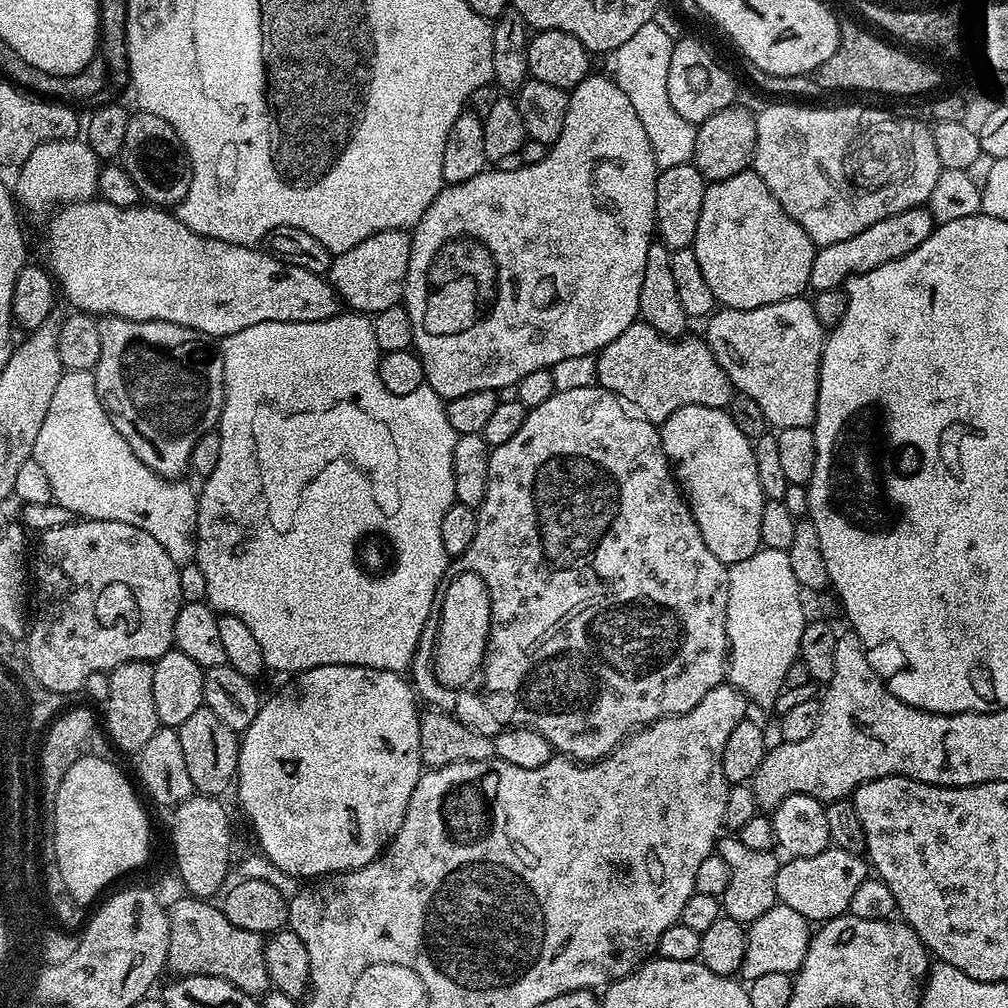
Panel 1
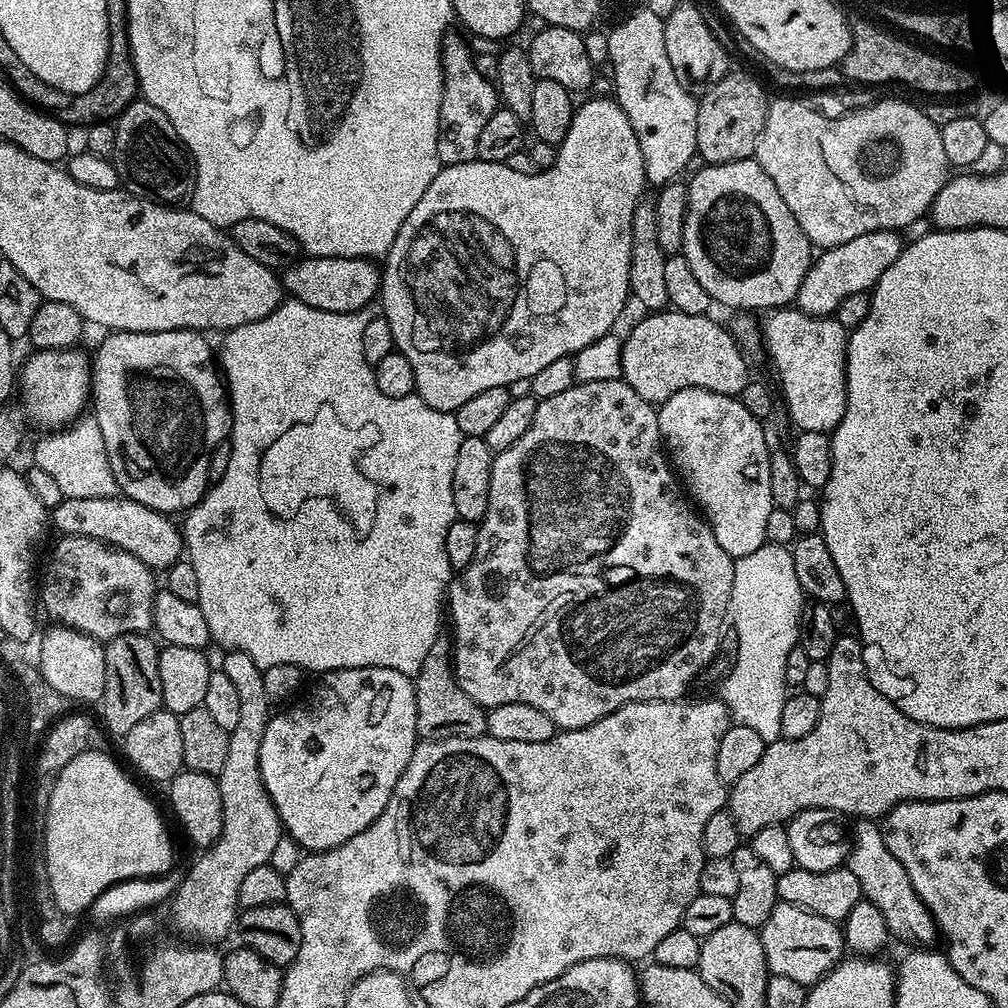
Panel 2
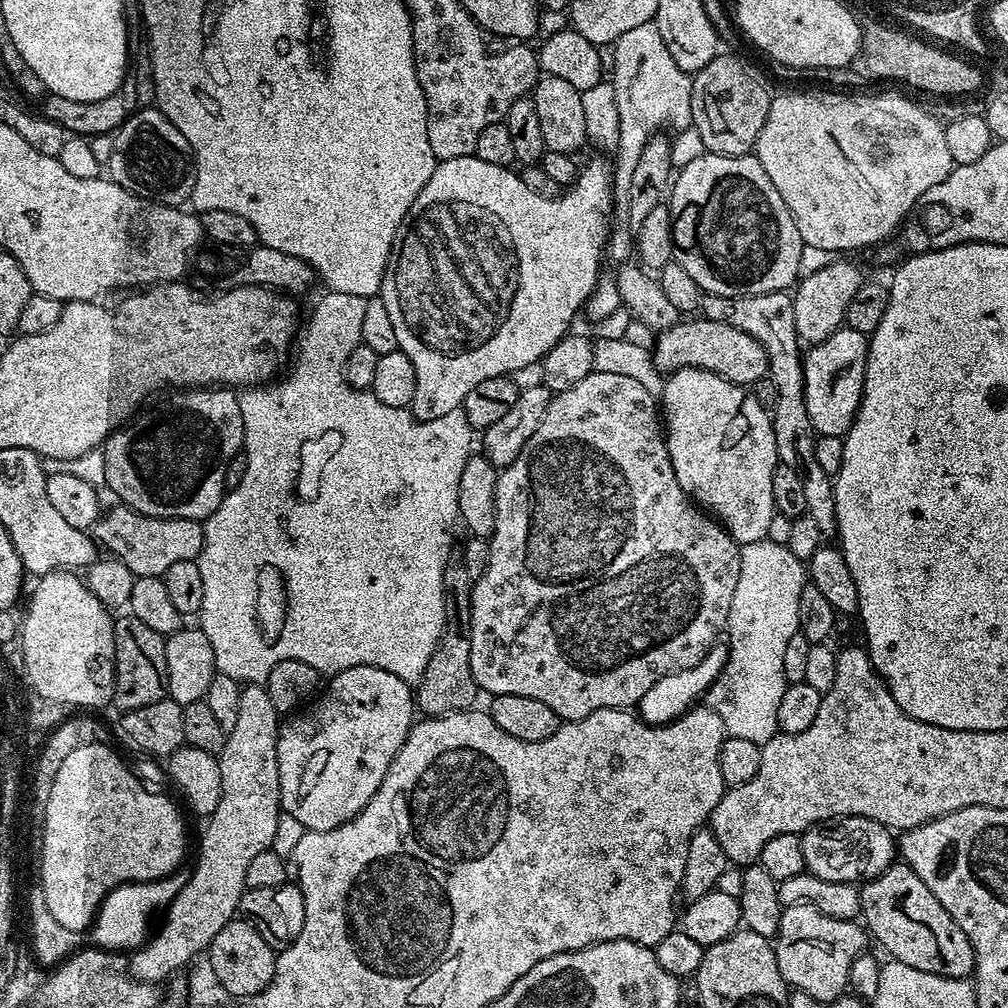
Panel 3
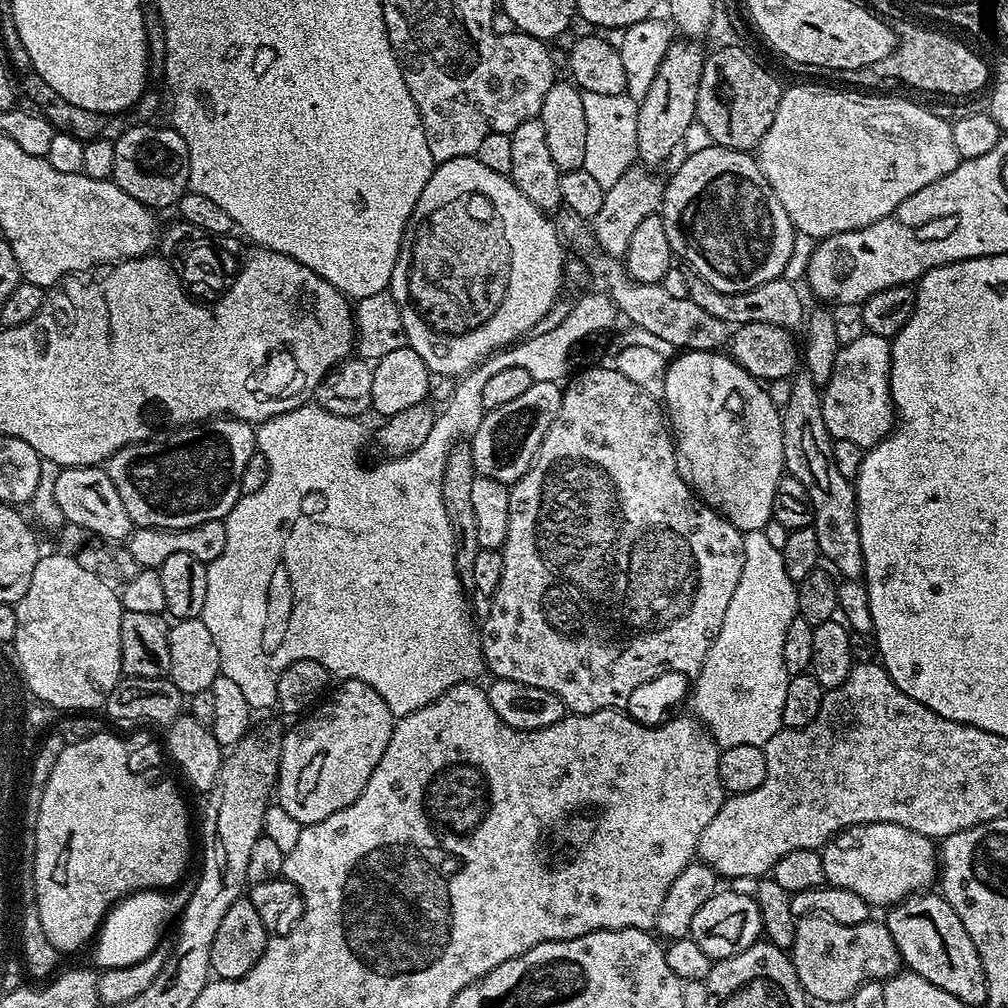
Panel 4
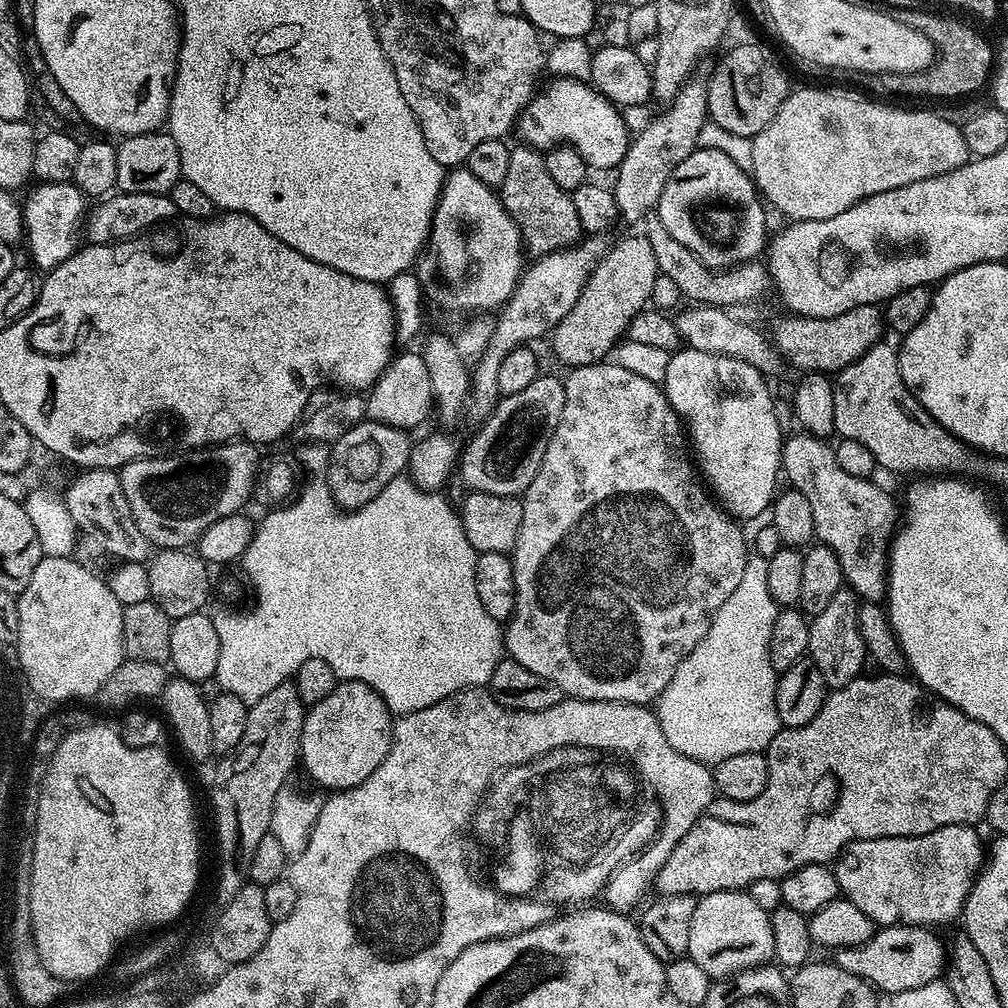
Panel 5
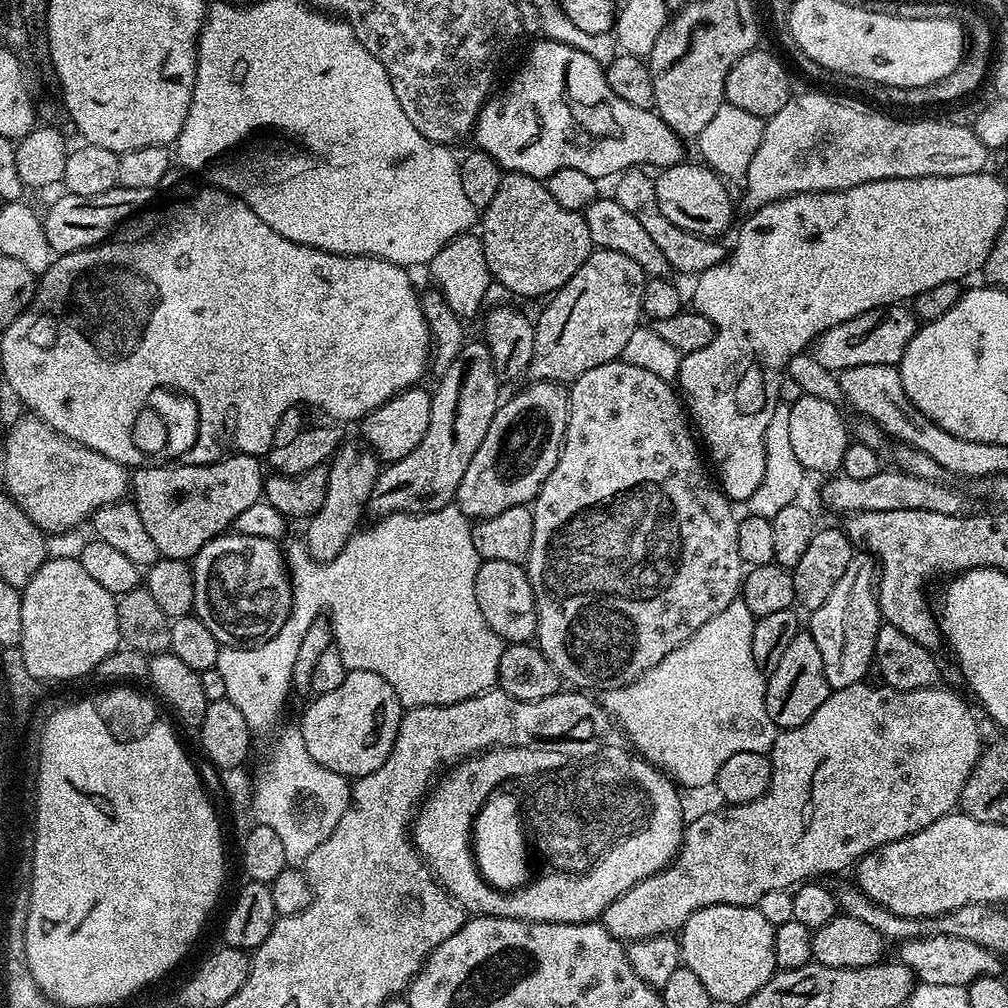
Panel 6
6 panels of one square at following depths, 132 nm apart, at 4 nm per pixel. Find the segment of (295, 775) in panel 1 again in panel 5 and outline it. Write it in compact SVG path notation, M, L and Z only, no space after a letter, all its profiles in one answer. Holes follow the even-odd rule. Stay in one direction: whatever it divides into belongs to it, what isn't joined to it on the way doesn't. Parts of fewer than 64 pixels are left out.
M355 679L337 683L328 697L304 713L299 759L305 774L327 790L353 788L366 782L390 750L393 713L371 683Z

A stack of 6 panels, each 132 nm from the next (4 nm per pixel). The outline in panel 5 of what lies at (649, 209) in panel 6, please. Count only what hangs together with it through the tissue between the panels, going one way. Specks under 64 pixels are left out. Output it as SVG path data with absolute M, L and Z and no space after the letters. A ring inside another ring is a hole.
M649 219L647 224L646 235L650 246L654 246L654 262L658 262L660 275L672 279L677 284L685 301L696 306L732 310L735 309L736 300L760 300L767 292L773 291L772 275L768 273L767 263L755 259L749 260L747 264L738 264L734 268L708 268L693 252L686 250L686 246L682 246L678 238L671 236L670 230L662 226L660 219Z

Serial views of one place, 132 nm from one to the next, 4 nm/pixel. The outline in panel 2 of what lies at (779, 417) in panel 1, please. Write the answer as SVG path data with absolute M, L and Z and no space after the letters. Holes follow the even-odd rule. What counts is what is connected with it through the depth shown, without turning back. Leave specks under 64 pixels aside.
M795 306L775 309L762 324L762 348L768 351L768 360L776 371L780 383L778 396L782 408L788 411L793 429L801 432L826 432L831 434L846 414L846 354L848 353L849 329L844 328L832 316L811 316Z

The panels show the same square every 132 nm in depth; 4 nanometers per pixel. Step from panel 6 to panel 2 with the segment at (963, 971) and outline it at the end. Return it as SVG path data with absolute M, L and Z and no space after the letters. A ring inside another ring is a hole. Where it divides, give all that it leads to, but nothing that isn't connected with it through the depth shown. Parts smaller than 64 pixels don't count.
M777 902L774 910L770 910L770 918L766 918L759 934L769 973L791 978L793 982L805 986L824 979L824 975L840 963L846 952L844 933L837 921L818 918L818 914L810 914L810 910L802 910L783 902Z

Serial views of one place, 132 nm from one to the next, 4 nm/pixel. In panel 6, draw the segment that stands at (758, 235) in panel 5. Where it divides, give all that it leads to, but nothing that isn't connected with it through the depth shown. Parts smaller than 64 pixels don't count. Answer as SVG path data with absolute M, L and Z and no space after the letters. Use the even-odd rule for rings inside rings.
M700 162L695 163L675 164L663 169L655 177L658 206L662 210L662 214L666 214L666 218L670 218L670 222L674 222L674 226L682 226L682 230L690 230L694 234L709 238L723 237L723 232L732 224L732 196L728 193L729 185L711 168Z

